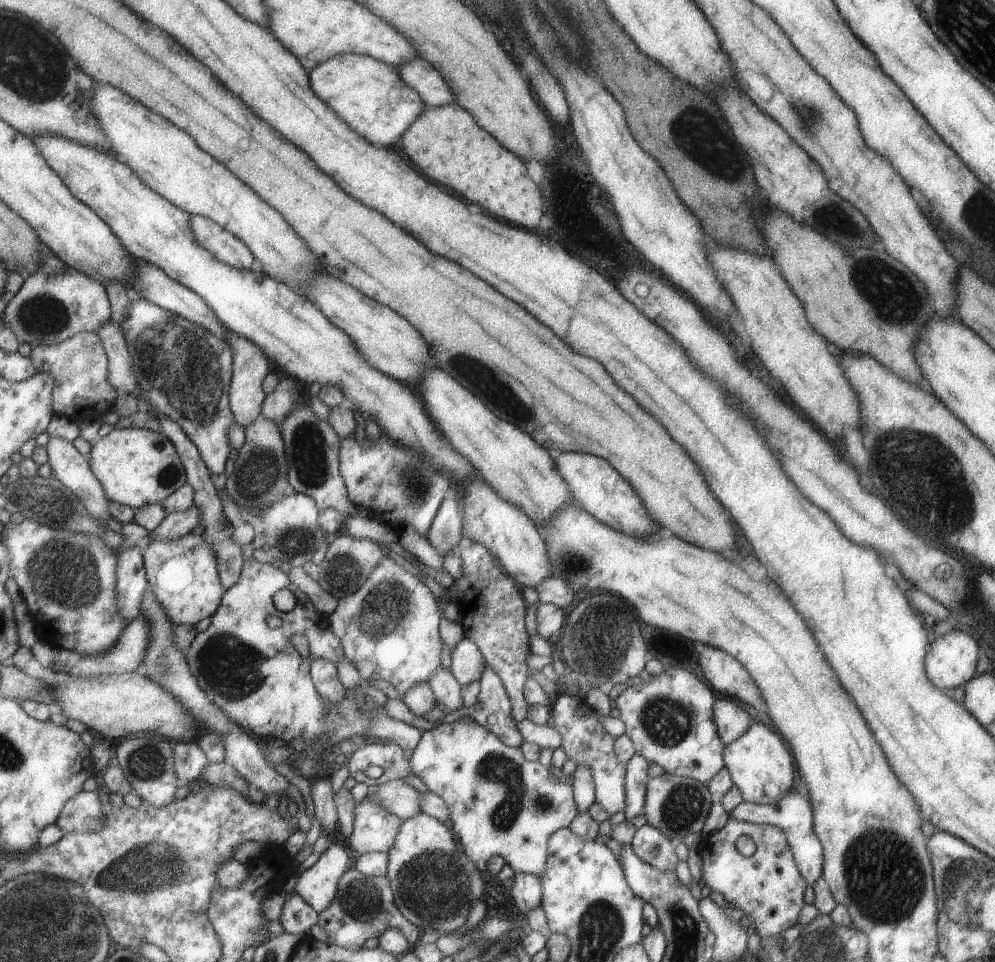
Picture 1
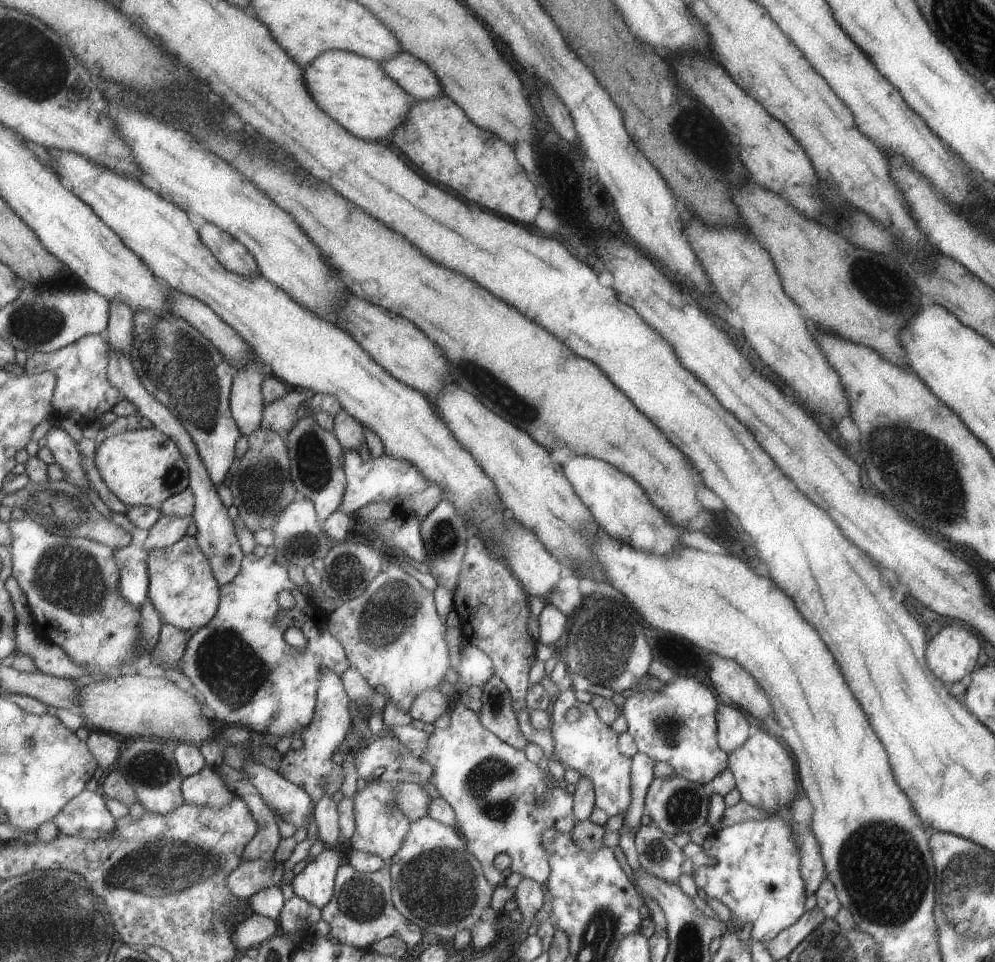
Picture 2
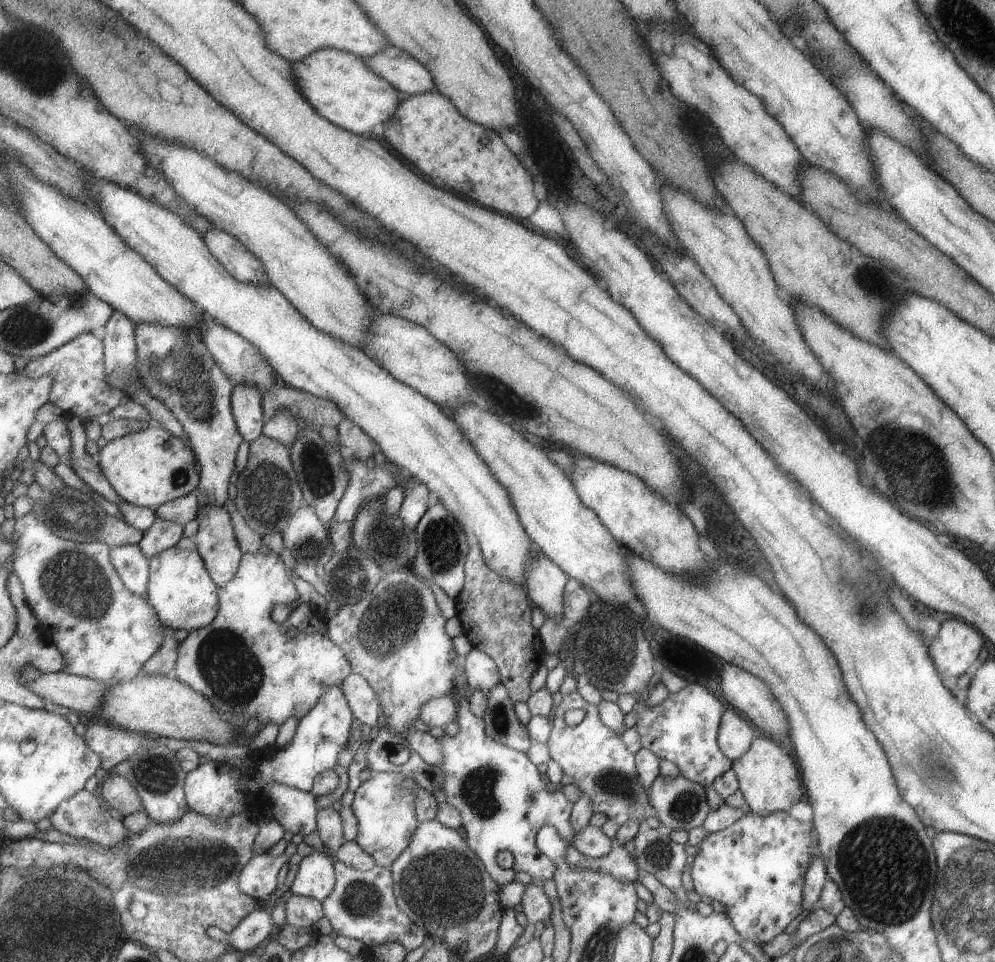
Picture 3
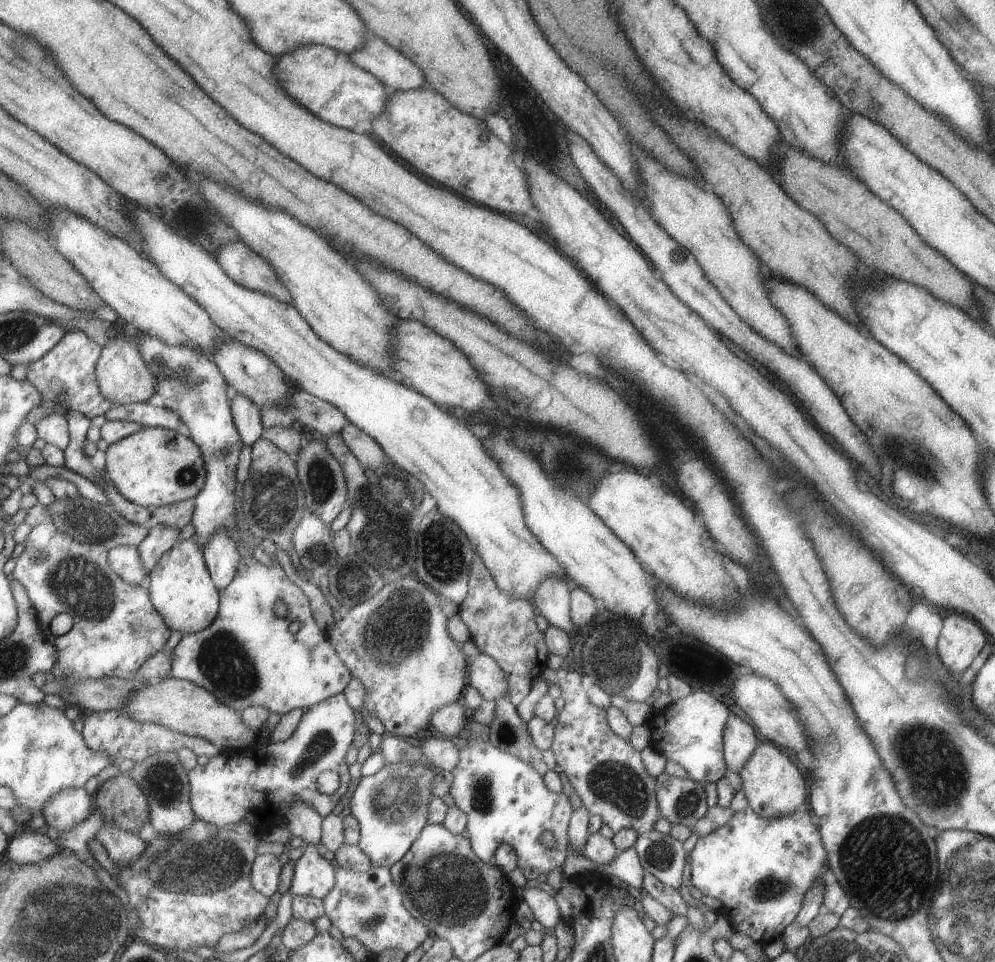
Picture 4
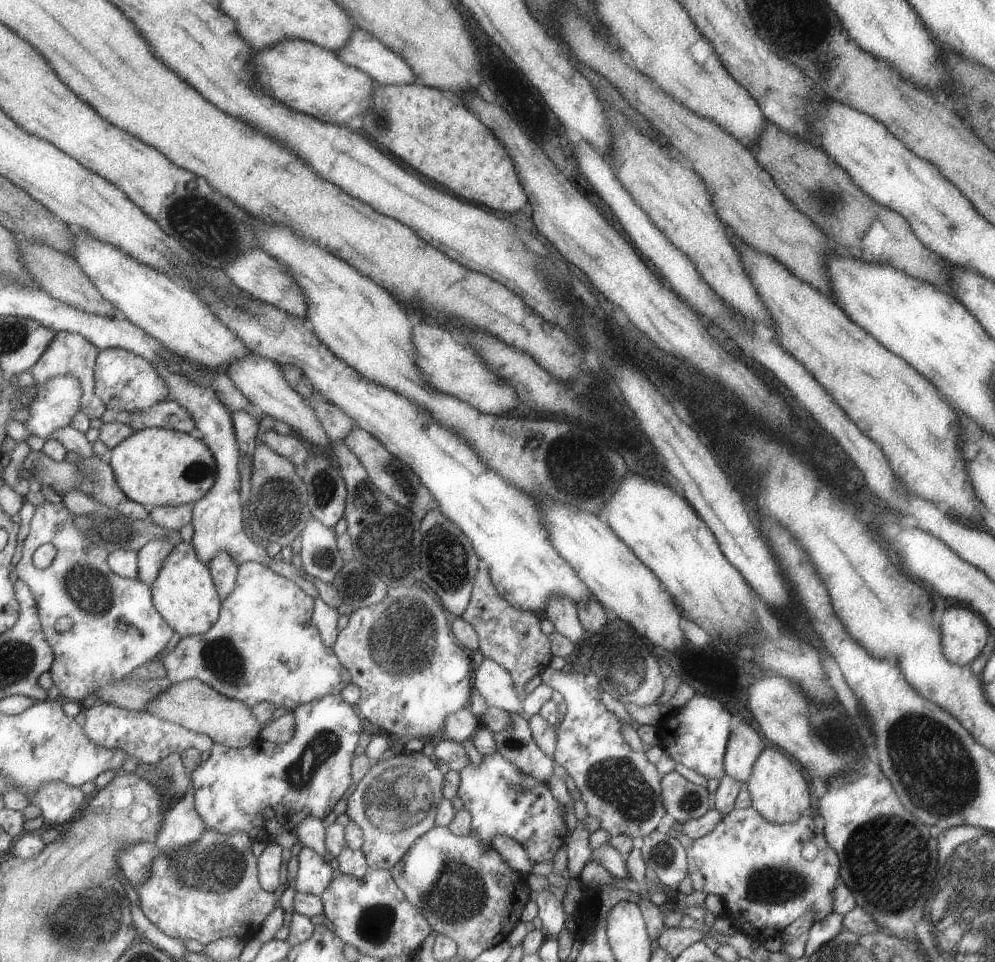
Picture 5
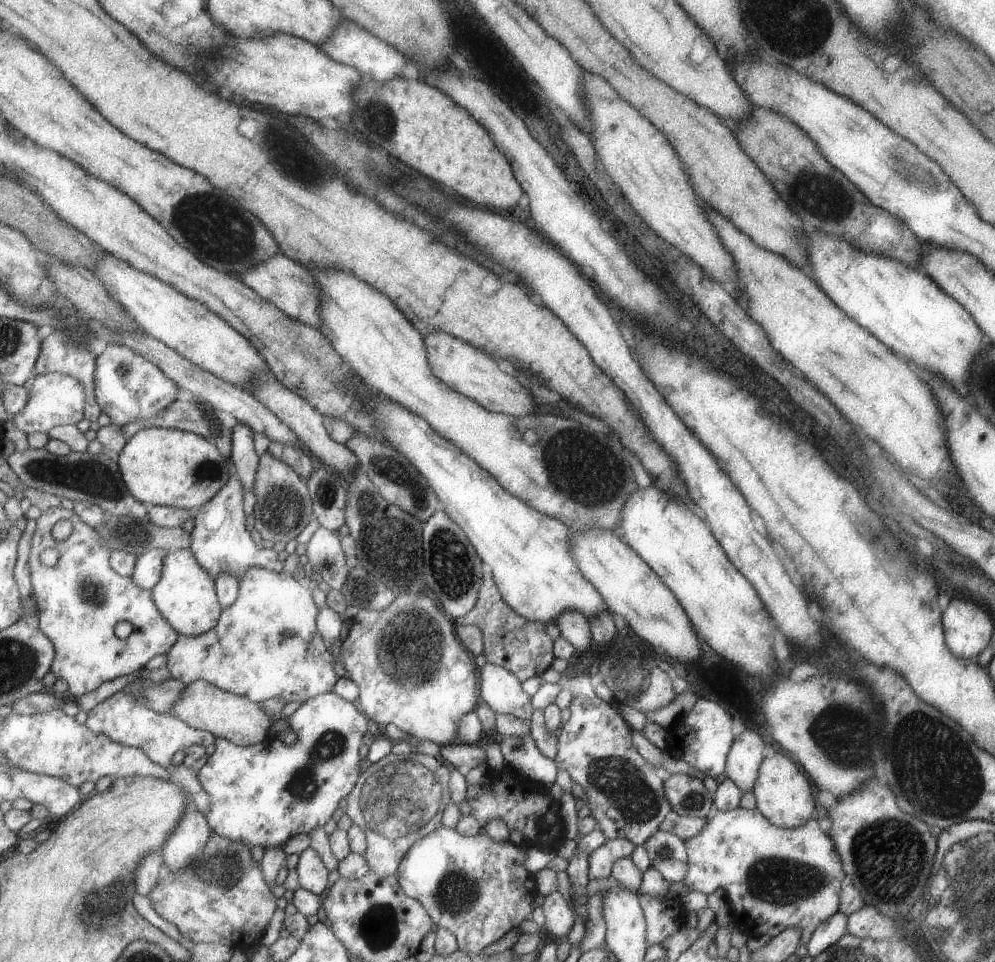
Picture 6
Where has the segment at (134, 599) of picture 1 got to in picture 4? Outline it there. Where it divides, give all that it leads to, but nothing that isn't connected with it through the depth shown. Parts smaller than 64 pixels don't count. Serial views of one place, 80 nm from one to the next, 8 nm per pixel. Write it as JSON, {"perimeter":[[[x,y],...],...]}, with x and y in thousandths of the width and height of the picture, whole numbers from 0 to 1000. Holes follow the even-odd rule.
{"perimeter":[[[122,567],[109,576],[109,584],[122,601],[134,608],[149,608],[150,598],[138,569]]]}

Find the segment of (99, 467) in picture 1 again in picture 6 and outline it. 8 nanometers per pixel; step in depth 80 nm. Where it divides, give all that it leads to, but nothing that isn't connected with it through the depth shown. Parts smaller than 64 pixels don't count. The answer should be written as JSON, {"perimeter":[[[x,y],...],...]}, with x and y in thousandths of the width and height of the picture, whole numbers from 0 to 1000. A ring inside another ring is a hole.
{"perimeter":[[[164,444],[142,446],[128,459],[118,480],[124,499],[137,520],[148,525],[182,529],[200,529],[214,520],[236,490],[232,476],[226,476],[213,457]]]}

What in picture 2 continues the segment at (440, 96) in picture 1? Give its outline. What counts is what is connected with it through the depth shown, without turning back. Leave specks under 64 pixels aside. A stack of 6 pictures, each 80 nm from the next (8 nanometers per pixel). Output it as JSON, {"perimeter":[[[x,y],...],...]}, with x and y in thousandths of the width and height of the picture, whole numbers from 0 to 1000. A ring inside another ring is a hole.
{"perimeter":[[[401,54],[393,62],[383,64],[383,69],[395,83],[399,83],[399,87],[403,87],[403,91],[407,91],[410,98],[418,102],[418,106],[445,100],[435,75],[409,54]]]}

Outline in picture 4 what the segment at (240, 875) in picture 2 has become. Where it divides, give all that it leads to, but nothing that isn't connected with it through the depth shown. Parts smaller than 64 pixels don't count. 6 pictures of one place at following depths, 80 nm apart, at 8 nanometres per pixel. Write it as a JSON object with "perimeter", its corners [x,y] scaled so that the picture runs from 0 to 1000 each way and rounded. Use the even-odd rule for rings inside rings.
{"perimeter":[[[276,888],[259,890],[253,903],[253,917],[260,928],[272,932],[280,925],[284,898]]]}

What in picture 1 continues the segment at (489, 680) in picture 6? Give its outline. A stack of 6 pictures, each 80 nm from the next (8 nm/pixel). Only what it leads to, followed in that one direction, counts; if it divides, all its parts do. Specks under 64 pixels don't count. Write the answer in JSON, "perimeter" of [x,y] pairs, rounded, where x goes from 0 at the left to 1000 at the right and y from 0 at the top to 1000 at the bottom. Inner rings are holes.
{"perimeter":[[[467,661],[453,677],[452,691],[452,700],[462,713],[480,708],[488,695],[480,672]]]}

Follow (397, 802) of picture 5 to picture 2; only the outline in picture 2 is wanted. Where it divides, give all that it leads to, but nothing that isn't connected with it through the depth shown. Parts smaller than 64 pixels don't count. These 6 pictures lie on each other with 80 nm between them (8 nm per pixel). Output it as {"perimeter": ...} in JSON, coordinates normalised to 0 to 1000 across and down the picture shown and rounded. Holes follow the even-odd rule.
{"perimeter":[[[373,813],[357,827],[357,841],[359,864],[352,873],[355,881],[363,886],[369,886],[383,890],[387,896],[395,896],[399,886],[403,884],[407,875],[407,867],[411,865],[412,852],[409,852],[406,844],[397,836],[401,814]]]}

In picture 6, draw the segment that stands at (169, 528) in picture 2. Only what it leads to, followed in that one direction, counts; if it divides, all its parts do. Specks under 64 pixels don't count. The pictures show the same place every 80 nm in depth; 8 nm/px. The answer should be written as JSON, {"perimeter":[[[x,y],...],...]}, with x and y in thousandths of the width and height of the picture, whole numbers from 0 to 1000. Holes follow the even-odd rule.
{"perimeter":[[[150,570],[150,574],[139,578],[139,586],[134,602],[146,613],[154,614],[163,603],[166,582],[171,573],[166,570]]]}

